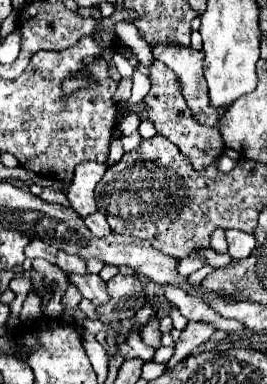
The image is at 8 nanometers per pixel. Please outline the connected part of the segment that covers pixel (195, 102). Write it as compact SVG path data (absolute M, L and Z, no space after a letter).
M153 43L151 45L151 51L153 51L153 57L155 59L163 61L175 73L177 83L179 83L179 89L181 89L181 95L187 101L193 119L199 121L205 127L219 129L219 121L225 115L227 107L211 107L211 103L209 103L207 83L205 83L205 77L203 77L203 57L205 57L205 53L203 51L197 51L193 47L181 47L181 45L173 45L173 43Z

